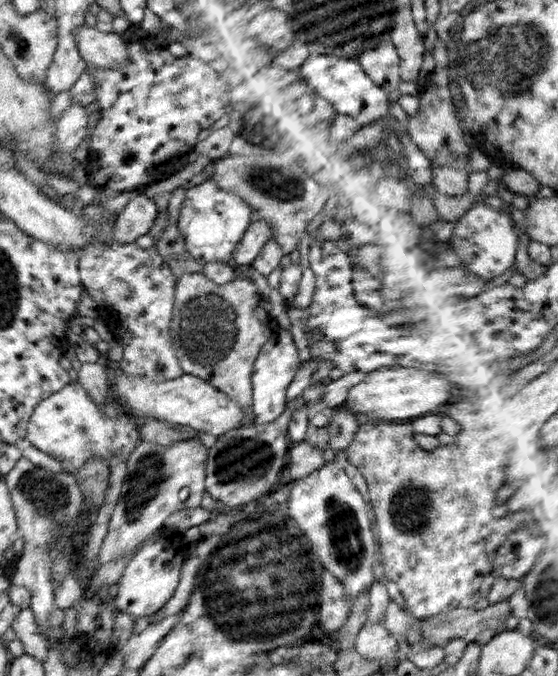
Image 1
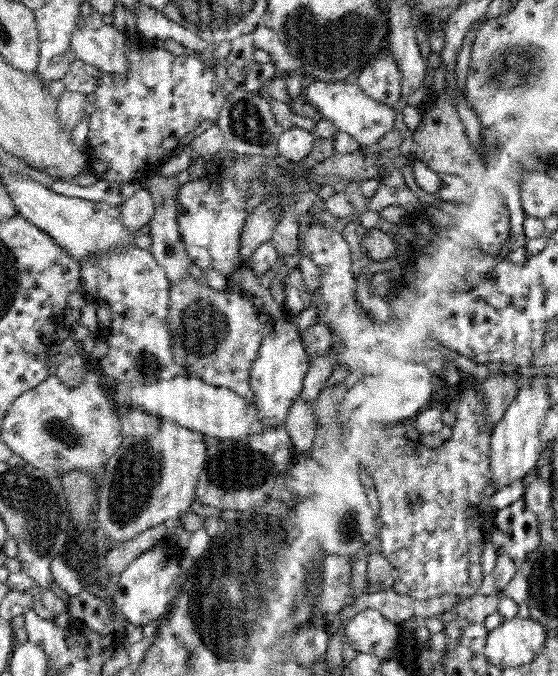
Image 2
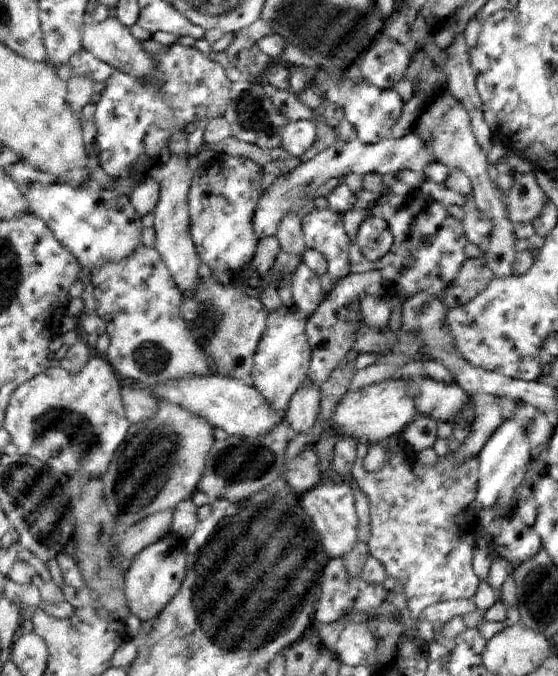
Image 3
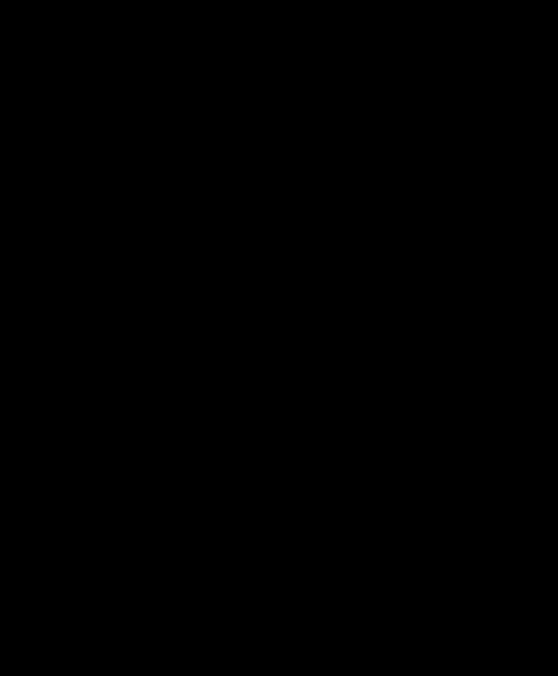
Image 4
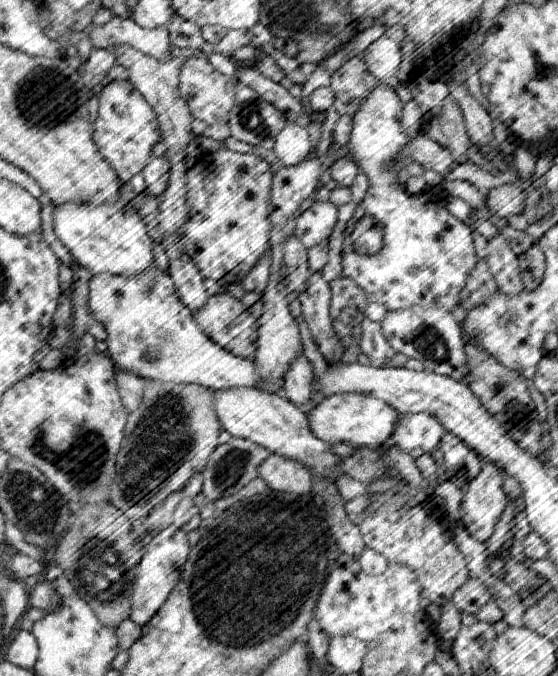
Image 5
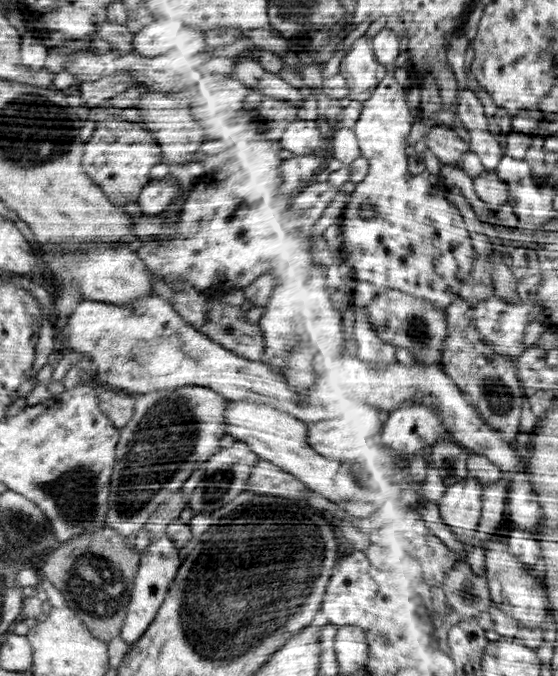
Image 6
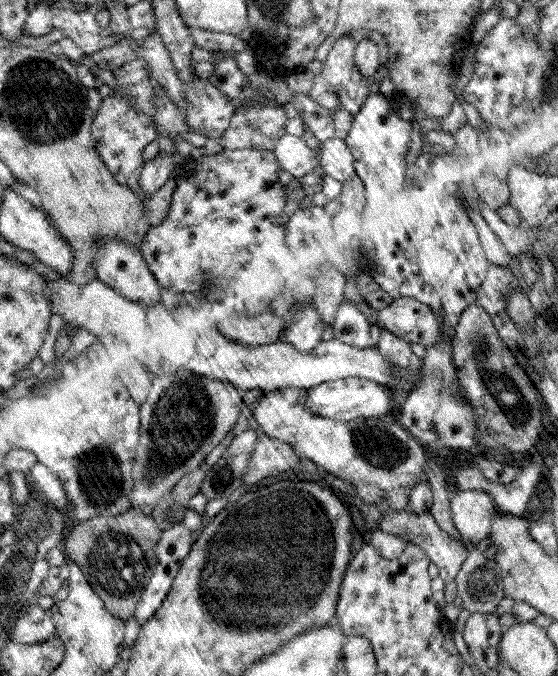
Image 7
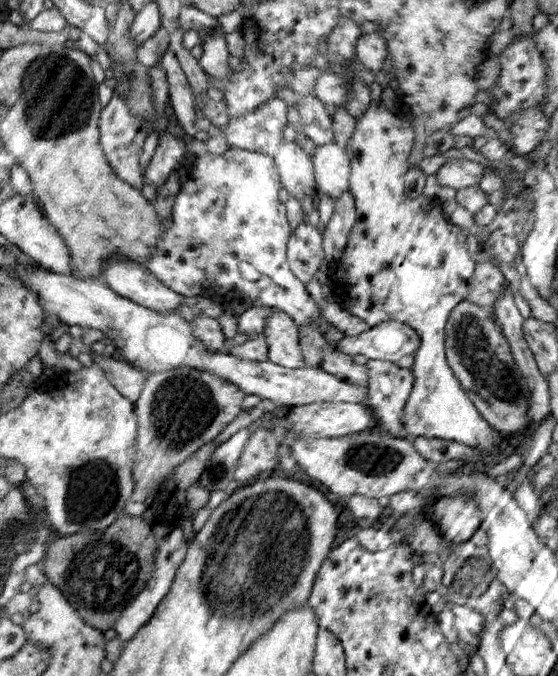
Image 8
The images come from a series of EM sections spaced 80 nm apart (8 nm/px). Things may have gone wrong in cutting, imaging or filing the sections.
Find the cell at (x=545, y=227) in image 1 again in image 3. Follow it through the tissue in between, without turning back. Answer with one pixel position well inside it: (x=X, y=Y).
(x=525, y=200)

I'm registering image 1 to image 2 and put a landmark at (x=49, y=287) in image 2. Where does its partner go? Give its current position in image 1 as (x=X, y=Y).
(x=50, y=296)

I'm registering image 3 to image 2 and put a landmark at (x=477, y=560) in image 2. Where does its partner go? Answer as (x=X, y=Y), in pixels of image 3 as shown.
(x=472, y=569)

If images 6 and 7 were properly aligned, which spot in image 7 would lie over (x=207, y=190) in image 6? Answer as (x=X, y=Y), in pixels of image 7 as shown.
(x=194, y=181)

